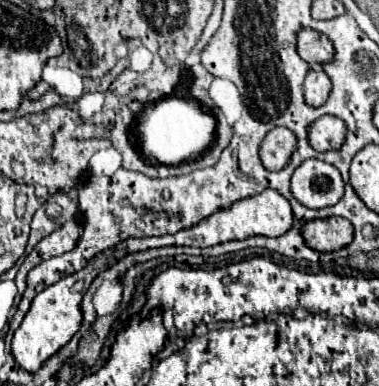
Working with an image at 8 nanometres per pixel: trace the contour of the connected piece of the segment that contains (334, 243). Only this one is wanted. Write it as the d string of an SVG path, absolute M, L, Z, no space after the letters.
M328 217L306 223L302 235L306 245L316 251L338 251L354 239L354 225L344 217Z

